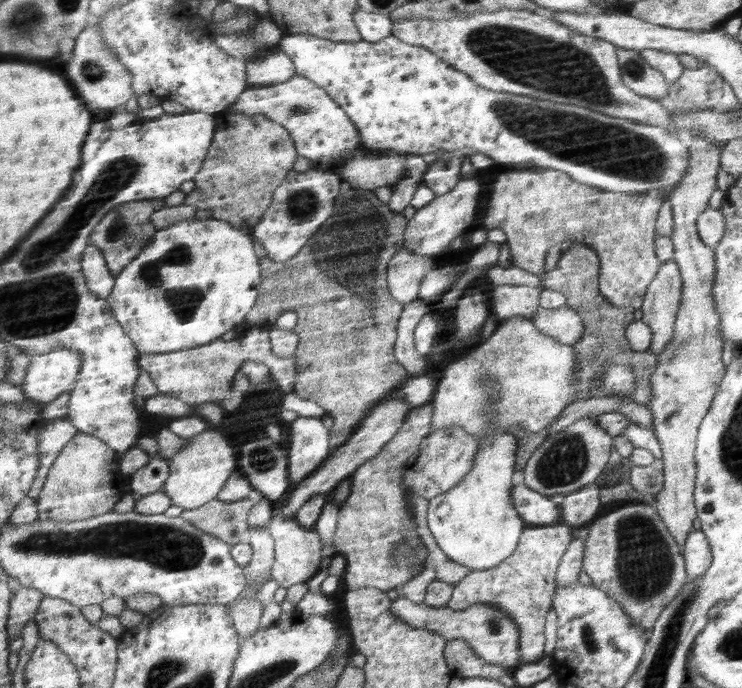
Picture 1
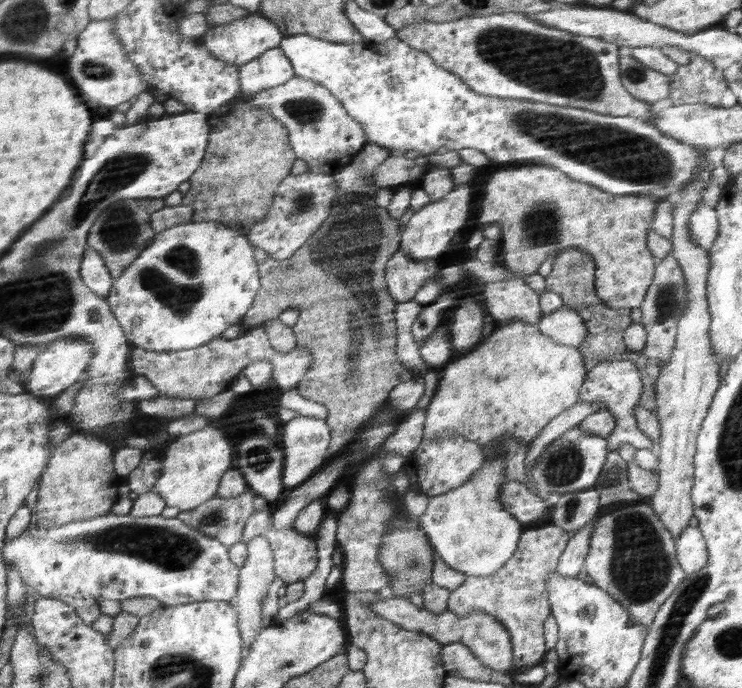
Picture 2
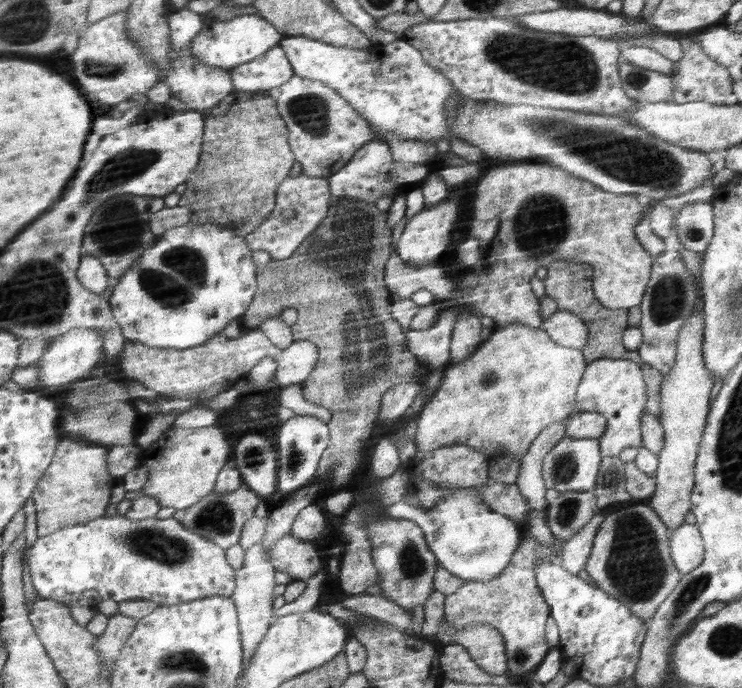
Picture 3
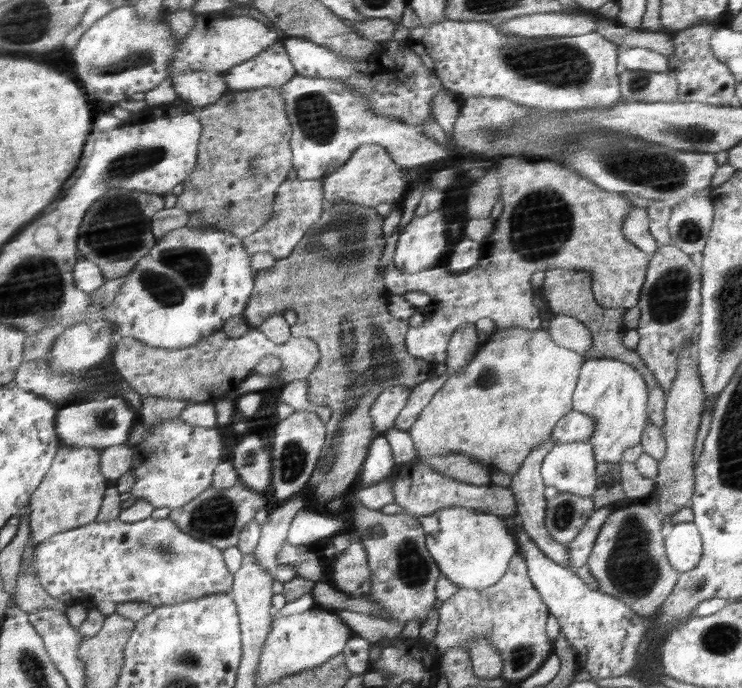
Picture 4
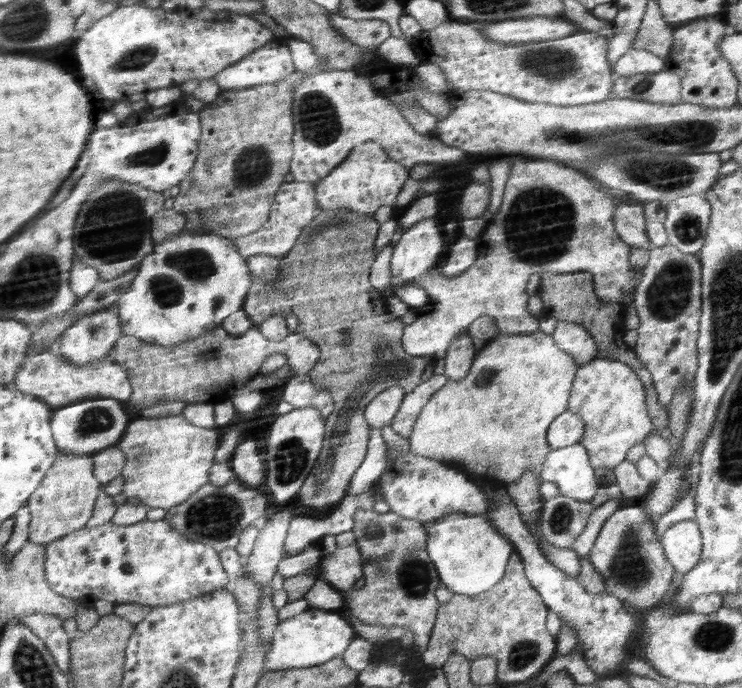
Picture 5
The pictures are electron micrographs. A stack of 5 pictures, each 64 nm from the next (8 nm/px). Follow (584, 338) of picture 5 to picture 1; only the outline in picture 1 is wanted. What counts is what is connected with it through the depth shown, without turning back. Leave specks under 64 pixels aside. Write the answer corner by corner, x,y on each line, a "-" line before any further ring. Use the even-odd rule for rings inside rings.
539,306
533,322
544,334
570,346
580,340
584,330
581,316
569,306
554,310

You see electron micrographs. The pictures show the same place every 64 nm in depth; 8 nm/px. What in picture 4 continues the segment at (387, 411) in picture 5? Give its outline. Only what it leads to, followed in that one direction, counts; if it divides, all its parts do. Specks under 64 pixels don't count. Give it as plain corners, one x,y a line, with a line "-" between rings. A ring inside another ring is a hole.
391,386
374,401
369,414
373,417
373,426
383,433
393,426
398,413
404,408
413,388

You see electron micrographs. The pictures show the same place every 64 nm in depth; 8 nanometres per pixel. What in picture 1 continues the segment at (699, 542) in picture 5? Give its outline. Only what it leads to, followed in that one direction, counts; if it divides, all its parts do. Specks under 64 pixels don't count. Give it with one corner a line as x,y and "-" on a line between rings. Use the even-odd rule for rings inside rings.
694,529
690,532
681,554
685,557
685,570
689,574
696,574
696,576
704,574
713,561
710,542
701,530

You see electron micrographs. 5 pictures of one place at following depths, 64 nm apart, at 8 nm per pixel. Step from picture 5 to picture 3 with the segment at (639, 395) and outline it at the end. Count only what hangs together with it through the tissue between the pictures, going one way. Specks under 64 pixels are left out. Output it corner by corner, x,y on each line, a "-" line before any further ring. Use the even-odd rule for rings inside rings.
602,357
588,364
577,386
576,408
584,412
597,412
606,418
606,428
597,438
602,459
618,456
629,446
642,447
641,418
646,401
643,372
635,362

